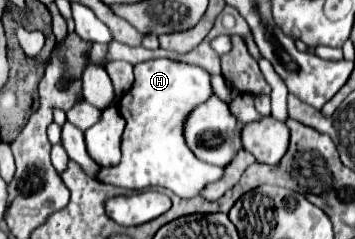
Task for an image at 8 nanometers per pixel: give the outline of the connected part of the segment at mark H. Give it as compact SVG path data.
M147 60L137 64L135 82L119 100L119 112L127 122L121 146L123 158L117 166L100 170L97 180L137 191L165 187L185 200L201 196L207 184L223 178L225 168L199 160L187 146L183 130L191 110L211 96L211 74L197 64L173 60Z

